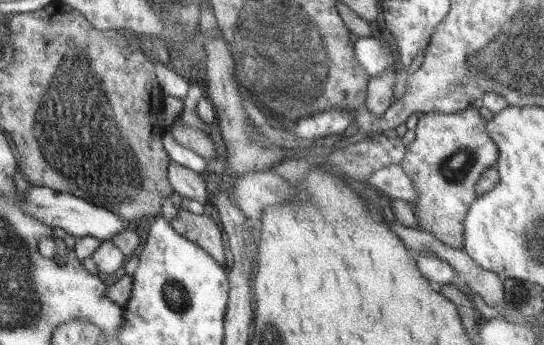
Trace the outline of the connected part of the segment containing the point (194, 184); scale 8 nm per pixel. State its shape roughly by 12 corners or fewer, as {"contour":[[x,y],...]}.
{"contour":[[169,159],[168,180],[185,201],[207,204],[204,178]]}

